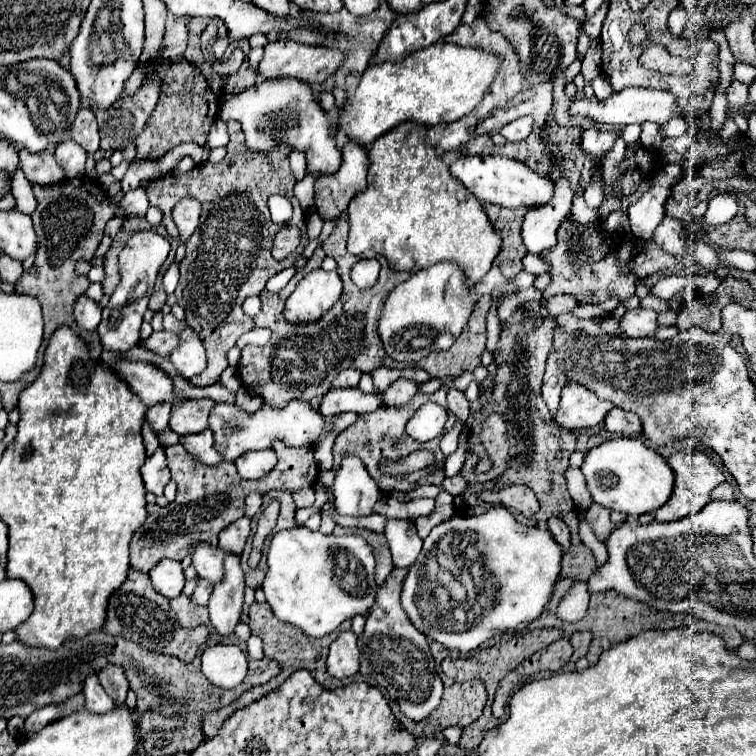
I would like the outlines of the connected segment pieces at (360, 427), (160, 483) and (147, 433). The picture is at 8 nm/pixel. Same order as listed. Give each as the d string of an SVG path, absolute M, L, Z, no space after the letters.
M441 387L439 391L435 391L435 393L431 393L431 395L427 395L427 393L417 393L417 395L411 399L411 405L407 405L407 407L403 407L403 409L383 409L383 407L381 407L381 409L377 409L377 411L373 411L373 413L361 415L353 425L349 425L349 427L347 427L343 433L339 433L339 437L335 439L335 445L333 445L333 457L335 457L333 469L335 469L335 471L339 469L339 463L341 463L341 459L343 459L347 453L357 455L357 457L363 461L363 465L367 467L369 475L377 481L377 485L379 485L383 491L393 491L393 489L395 489L395 483L387 483L387 475L379 471L377 463L379 463L381 457L391 459L391 461L397 461L397 459L401 459L401 457L407 457L407 455L409 455L411 451L415 451L415 449L429 449L429 451L433 451L433 453L435 453L435 465L433 465L431 469L425 469L425 471L407 475L405 479L409 479L409 481L419 481L421 477L429 475L431 471L443 469L443 465L445 465L445 455L443 455L441 449L439 449L439 439L427 441L427 443L413 443L413 441L405 435L405 425L407 425L407 421L413 417L413 413L415 413L423 403L427 403L427 401L433 401L433 403L439 403L439 405L447 407L445 395L447 395L447 389Z
M159 447L151 457L147 457L147 461L141 467L141 475L143 475L147 491L151 491L157 497L163 495L165 485L171 481L169 469L167 469L167 463L165 463L163 447Z
M147 421L143 423L143 441L145 441L145 447L147 447L147 455L151 455L151 453L159 447L159 439L157 439L157 435L153 433L153 429L149 427Z

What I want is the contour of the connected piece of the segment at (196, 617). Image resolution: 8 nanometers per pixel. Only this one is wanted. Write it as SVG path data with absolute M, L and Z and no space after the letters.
M179 595L171 599L171 609L177 611L177 621L181 627L199 627L209 623L209 613L207 609L195 609L189 603L187 595Z

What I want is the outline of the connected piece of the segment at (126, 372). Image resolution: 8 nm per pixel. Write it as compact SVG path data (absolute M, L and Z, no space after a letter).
M117 361L115 365L111 365L111 369L115 369L127 381L127 385L147 407L159 403L171 403L175 407L187 401L177 395L171 377L167 377L155 365L149 365L145 361Z

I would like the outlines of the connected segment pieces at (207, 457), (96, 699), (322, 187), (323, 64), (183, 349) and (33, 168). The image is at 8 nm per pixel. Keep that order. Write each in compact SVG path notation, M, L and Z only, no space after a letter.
M209 429L197 435L181 437L181 445L185 445L187 453L193 455L203 465L217 465L223 461L223 455L215 449L215 439Z
M89 673L83 683L83 695L85 695L85 707L91 713L105 713L107 709L113 709L115 703L107 697L103 687L99 685L99 679L95 673Z
M351 139L341 149L343 163L331 175L321 175L315 181L315 209L327 219L335 219L341 211L347 209L351 197L367 187L369 157L367 149Z
M279 39L275 43L267 43L263 61L259 65L259 73L265 79L275 79L275 77L295 77L303 79L307 83L323 83L343 61L347 59L347 51L325 47L325 45L307 45L307 43L297 43L289 39Z
M171 313L164 315L163 326L164 329L181 335L179 349L173 349L169 355L169 359L181 371L181 375L185 379L191 379L191 377L203 373L207 367L207 355L205 355L205 347L203 347L201 339L187 325L181 325Z
M21 149L19 167L23 169L25 177L31 183L53 185L53 183L59 183L59 181L65 179L65 173L57 165L57 161L55 161L51 151L43 151L39 155L31 155L31 153L27 153L27 149Z

